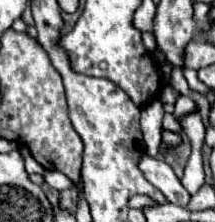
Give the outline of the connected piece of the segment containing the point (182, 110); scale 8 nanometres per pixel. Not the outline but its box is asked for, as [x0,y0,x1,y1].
[175,96,197,116]

